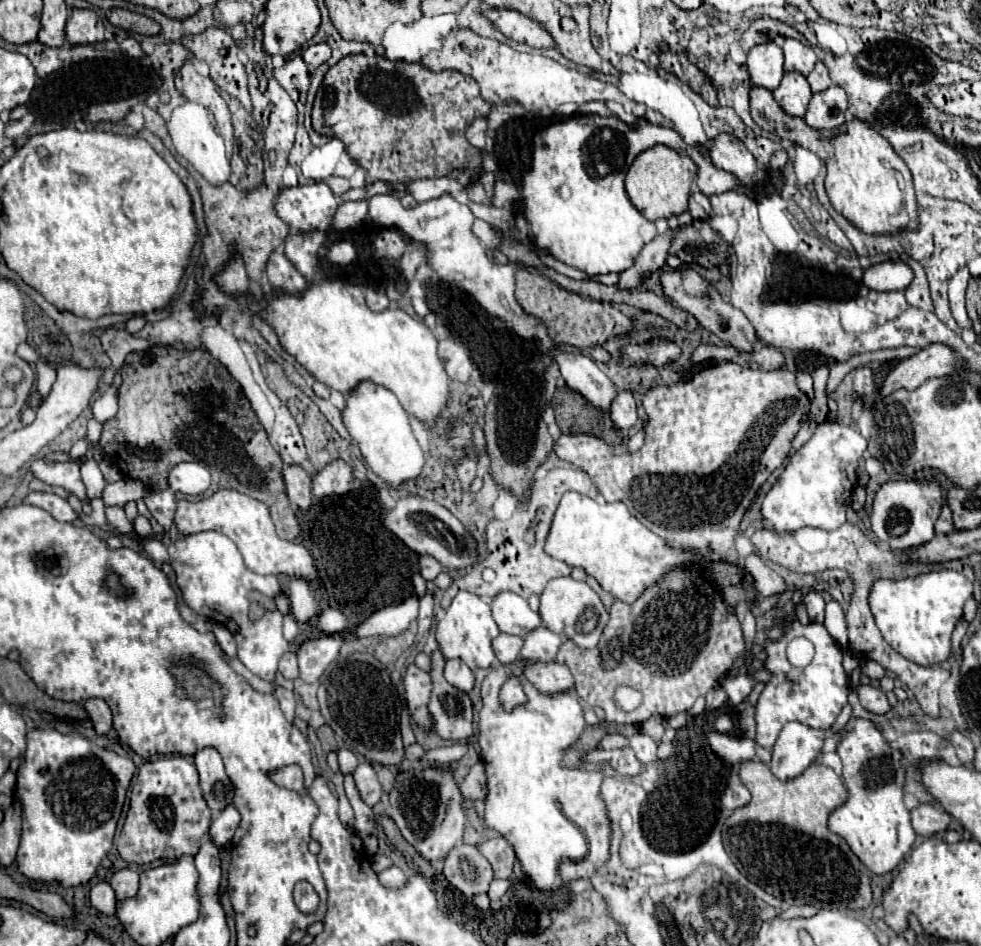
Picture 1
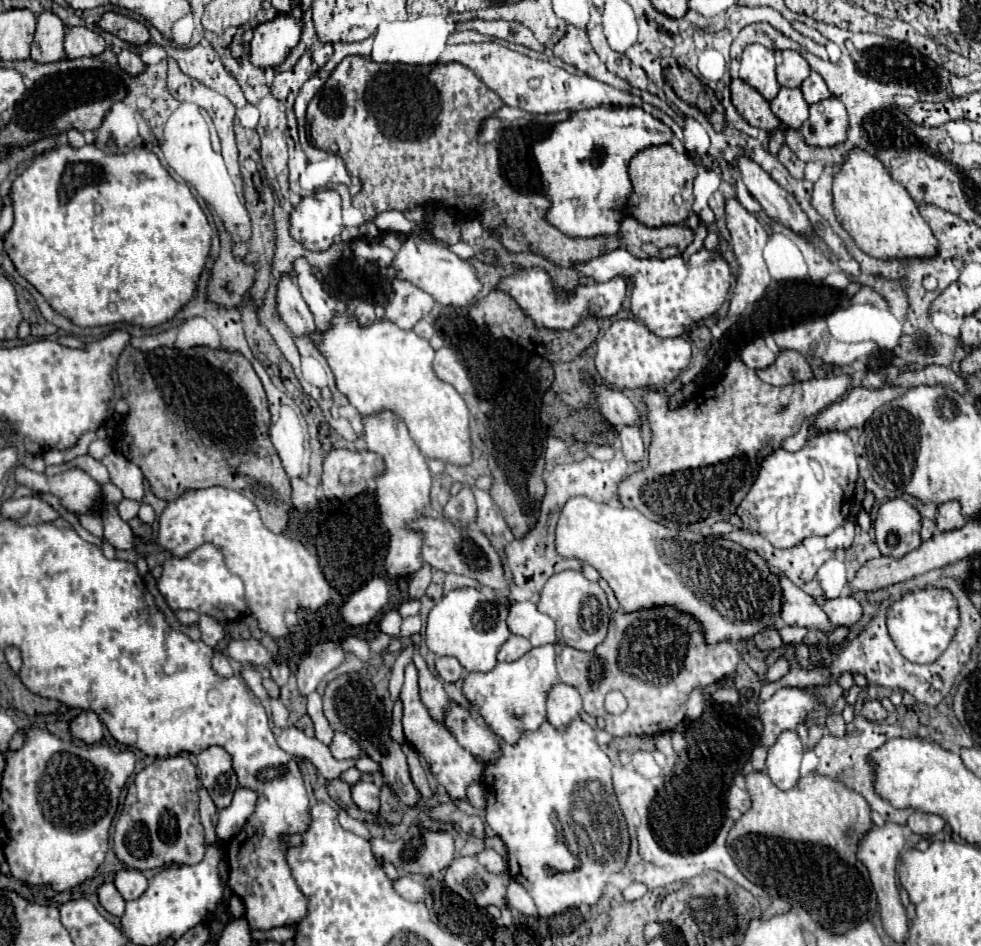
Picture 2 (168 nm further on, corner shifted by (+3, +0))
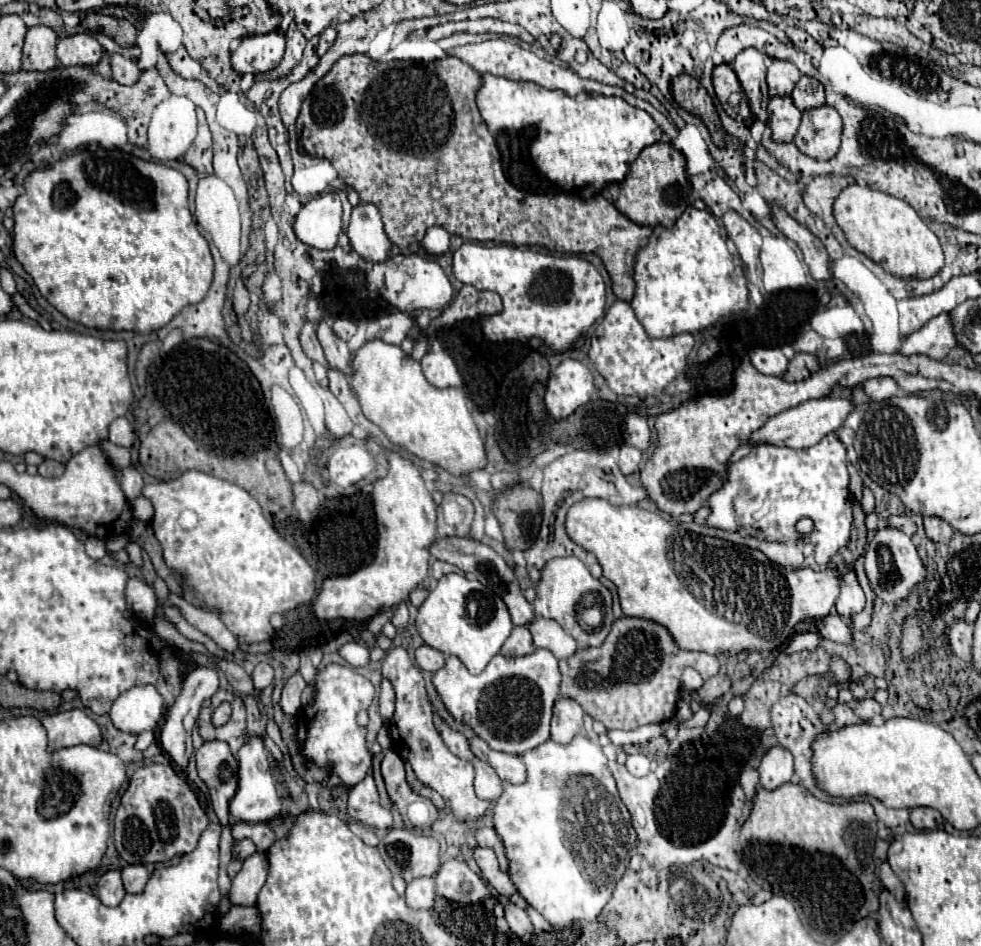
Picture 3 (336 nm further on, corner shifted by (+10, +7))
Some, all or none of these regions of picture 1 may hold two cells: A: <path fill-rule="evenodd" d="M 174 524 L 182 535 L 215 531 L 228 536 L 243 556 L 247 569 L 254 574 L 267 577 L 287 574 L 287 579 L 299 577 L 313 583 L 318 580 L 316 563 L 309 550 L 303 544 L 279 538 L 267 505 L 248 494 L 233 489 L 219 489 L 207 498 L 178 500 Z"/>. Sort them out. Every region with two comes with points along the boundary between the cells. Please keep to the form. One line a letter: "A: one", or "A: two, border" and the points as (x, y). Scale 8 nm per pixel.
A: one

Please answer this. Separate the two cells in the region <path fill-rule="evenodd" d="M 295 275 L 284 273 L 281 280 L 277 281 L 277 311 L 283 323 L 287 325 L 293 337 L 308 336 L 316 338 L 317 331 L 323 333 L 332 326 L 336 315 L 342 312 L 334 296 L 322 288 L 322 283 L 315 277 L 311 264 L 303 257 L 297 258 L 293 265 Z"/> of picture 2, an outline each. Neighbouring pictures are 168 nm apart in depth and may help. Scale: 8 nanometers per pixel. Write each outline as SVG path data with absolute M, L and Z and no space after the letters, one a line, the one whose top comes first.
M303 257L297 258L293 265L298 289L302 298L310 307L317 331L323 333L332 326L336 315L342 312L342 306L338 308L338 302L330 296L334 296L322 288L322 283L315 277L311 264Z
M284 273L277 281L277 311L293 337L316 338L317 326L310 307L302 298L294 276Z

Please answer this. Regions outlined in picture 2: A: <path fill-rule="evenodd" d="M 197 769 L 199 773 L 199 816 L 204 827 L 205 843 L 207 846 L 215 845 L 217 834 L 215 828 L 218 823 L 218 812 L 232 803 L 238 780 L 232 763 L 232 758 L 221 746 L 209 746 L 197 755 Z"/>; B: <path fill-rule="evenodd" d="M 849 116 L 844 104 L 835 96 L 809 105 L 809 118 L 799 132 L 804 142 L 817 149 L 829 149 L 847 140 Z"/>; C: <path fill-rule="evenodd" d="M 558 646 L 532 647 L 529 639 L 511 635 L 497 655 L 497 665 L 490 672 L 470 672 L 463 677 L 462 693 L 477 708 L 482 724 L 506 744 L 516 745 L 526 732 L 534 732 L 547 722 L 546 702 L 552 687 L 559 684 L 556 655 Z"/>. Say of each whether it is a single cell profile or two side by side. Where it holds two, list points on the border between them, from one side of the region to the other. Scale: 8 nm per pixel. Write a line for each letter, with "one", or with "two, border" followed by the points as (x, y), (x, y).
A: two, border (200, 783), (209, 794), (218, 811)
B: one
C: two, border (533, 647), (518, 659), (499, 661), (497, 663)

